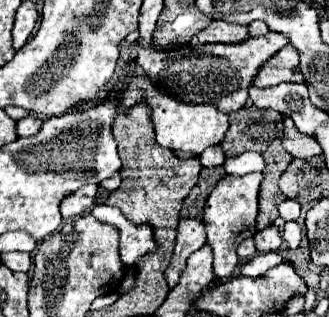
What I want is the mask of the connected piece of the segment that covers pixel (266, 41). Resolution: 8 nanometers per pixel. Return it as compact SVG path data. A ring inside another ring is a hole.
M268 32L260 38L250 38L248 42L240 42L236 46L228 44L198 44L198 46L180 46L176 50L152 50L144 46L136 46L136 64L144 68L144 72L166 88L170 94L184 102L192 104L214 104L222 112L240 110L246 104L248 88L256 70L272 58L282 46L288 44L288 38L278 32Z

